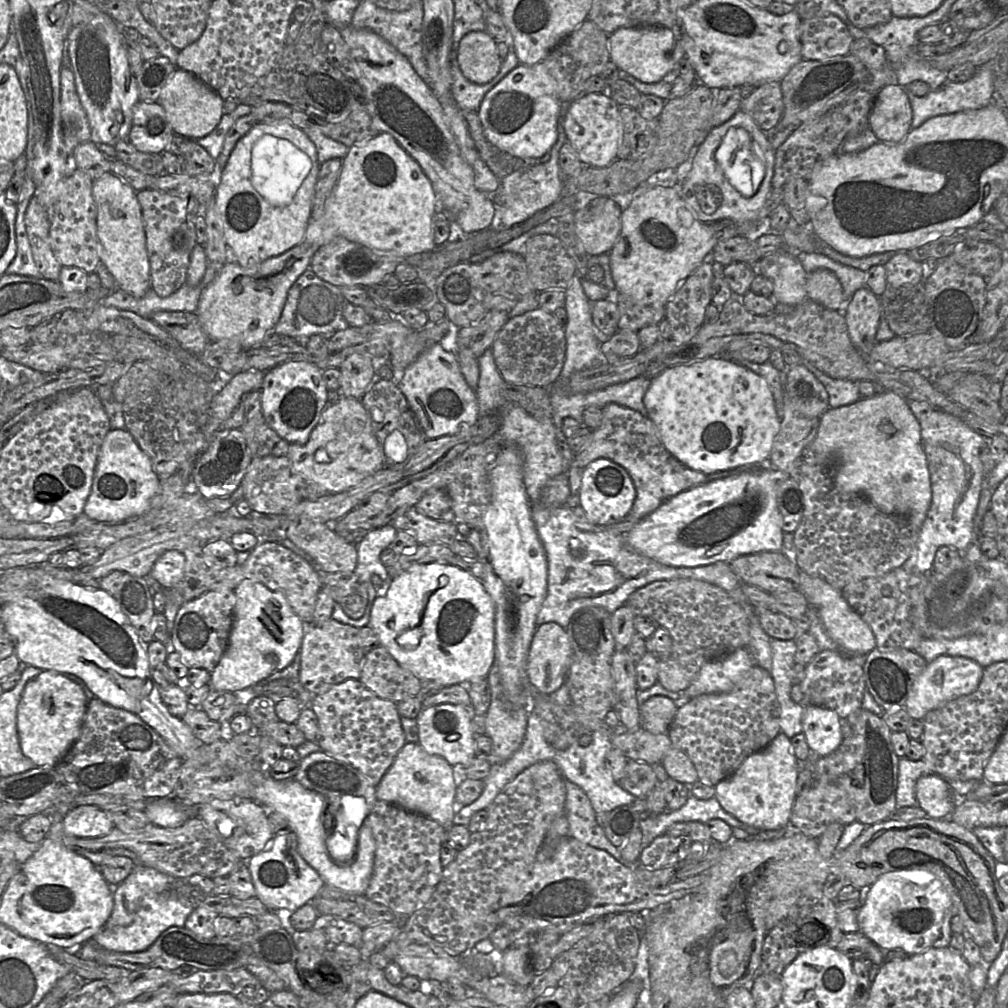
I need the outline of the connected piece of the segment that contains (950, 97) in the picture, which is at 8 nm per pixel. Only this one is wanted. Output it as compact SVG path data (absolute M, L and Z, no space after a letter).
M994 61L977 67L977 71L969 80L961 83L946 82L942 87L932 89L925 96L919 97L908 89L906 91L912 107L912 129L918 128L925 121L935 116L980 109L994 103L995 100Z

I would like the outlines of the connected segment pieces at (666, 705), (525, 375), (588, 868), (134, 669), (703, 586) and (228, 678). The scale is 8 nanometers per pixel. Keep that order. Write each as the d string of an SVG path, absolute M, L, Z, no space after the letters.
M655 695L640 706L642 728L652 734L667 733L678 705L669 697Z
M541 308L509 318L492 344L494 360L507 383L551 387L558 379L566 355L564 328L552 313Z
M542 761L520 772L512 781L510 781L503 787L503 789L498 793L493 802L486 808L488 817L482 829L477 832L471 833L467 847L459 851L455 859L447 867L443 868L440 881L429 901L421 909L417 910L408 917L405 926L399 929L395 937L388 944L386 944L386 946L380 952L376 952L369 957L370 963L379 969L384 969L392 962L393 957L401 949L413 943L438 946L453 956L467 955L468 952L473 951L473 947L477 942L489 938L491 933L499 926L506 926L511 931L524 930L531 935L544 932L555 932L559 935L562 935L570 932L589 918L598 916L611 916L618 913L647 913L648 911L651 911L660 905L669 903L672 900L677 900L686 895L697 893L703 888L704 882L708 879L708 870L700 875L685 880L679 880L677 882L673 882L660 887L650 887L643 885L636 878L633 867L631 865L625 865L622 862L616 860L607 851L587 845L573 837L565 837L561 839L555 846L553 854L550 858L539 860L538 851L544 841L551 823L558 816L565 813L565 800L565 778L554 762Z
M32 567L29 583L14 591L14 596L1 608L6 633L11 641L14 641L21 662L43 671L78 676L95 698L110 706L134 713L152 727L181 758L194 758L195 752L204 743L181 718L167 710L161 699L160 686L151 677L146 645L140 640L114 596L100 588L84 588L79 583L55 578L41 568Z
M685 578L655 581L633 592L628 597L624 605L628 606L635 616L648 617L652 619L658 626L665 628L670 633L672 638L672 651L670 656L665 661L658 662L657 682L672 692L682 693L684 690L686 690L691 682L697 677L701 668L707 662L720 658L736 649L748 647L750 642L749 622L744 610L725 590L707 582Z
M245 579L234 589L236 602L228 646L211 672L208 685L215 691L237 692L251 687L286 668L299 653L305 623L286 597L262 583Z

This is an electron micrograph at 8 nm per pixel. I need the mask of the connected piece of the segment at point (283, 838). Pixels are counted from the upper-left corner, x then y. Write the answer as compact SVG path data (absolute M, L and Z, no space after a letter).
M280 830L264 851L247 860L256 889L256 897L270 911L288 909L293 912L306 903L312 902L325 885L319 873L298 853L296 834L291 830Z

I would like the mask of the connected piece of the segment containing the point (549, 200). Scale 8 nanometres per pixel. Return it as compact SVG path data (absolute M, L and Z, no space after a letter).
M566 101L561 104L557 122L557 140L549 151L549 161L532 161L525 167L514 170L500 180L500 186L495 193L496 199L494 199L494 202L496 210L500 211L501 227L510 228L513 225L526 221L536 212L555 203L563 195L563 179L560 173L559 152L563 144L567 142L564 120L571 102Z

